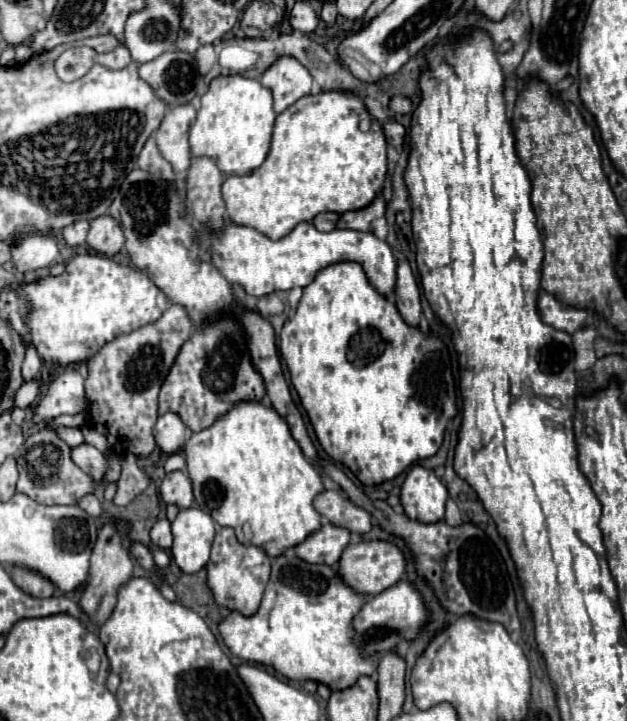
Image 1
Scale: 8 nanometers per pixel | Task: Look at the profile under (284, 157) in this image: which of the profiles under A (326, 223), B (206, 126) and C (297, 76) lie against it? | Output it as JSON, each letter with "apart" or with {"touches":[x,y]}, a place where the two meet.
{"A":{"touches":[326,212]},"B":{"touches":[266,155]},"C":{"touches":[293,102]}}

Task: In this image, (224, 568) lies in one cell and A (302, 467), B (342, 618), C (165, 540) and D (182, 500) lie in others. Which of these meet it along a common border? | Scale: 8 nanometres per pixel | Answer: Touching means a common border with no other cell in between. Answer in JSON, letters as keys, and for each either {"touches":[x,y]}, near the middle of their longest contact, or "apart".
{"A":{"touches":[242,543]},"B":{"touches":[262,596]},"C":"apart","D":"apart"}

